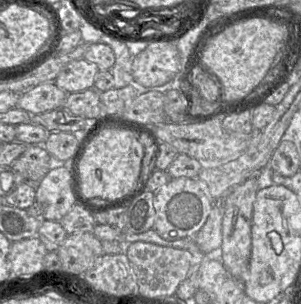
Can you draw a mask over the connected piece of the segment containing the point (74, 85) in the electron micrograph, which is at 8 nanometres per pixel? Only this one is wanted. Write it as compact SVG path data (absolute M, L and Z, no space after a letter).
M84 58L68 63L57 75L54 83L65 92L75 93L94 88L99 69Z

